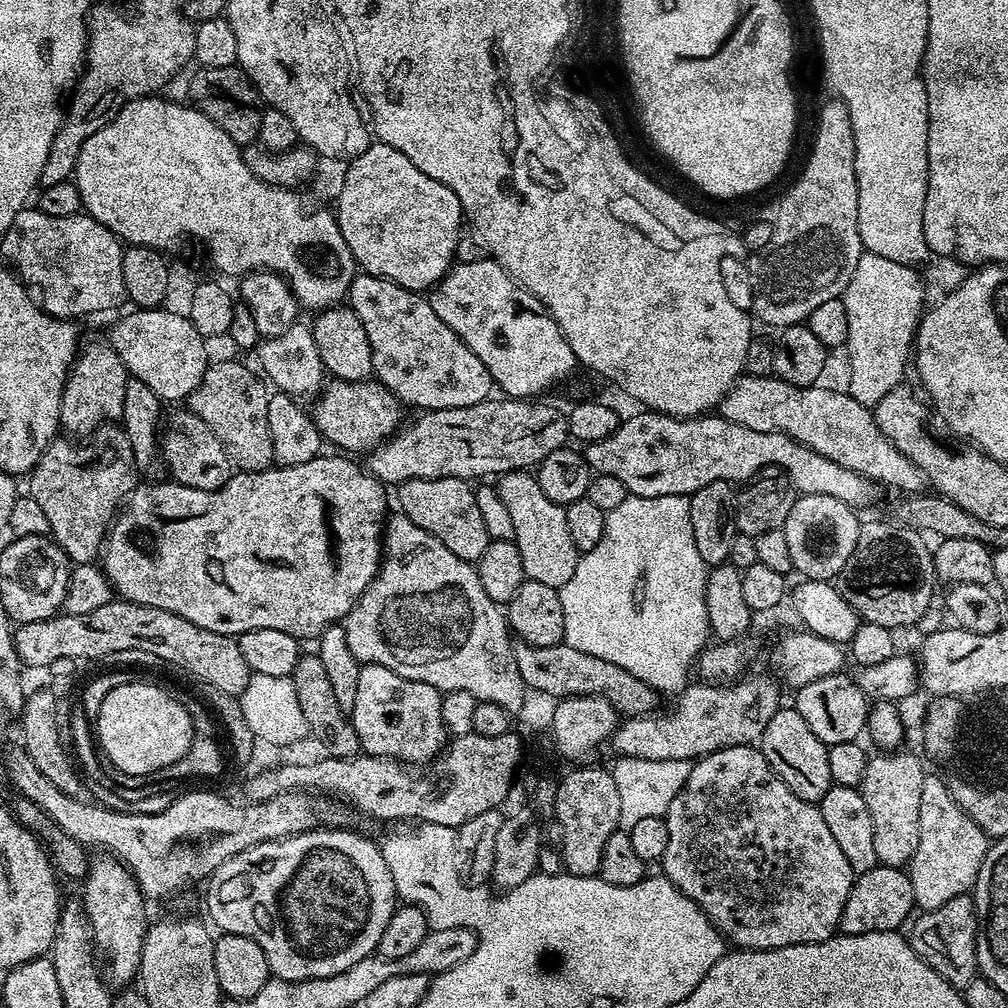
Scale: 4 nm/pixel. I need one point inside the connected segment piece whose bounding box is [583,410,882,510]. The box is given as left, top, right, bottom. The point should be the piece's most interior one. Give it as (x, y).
(654, 455)

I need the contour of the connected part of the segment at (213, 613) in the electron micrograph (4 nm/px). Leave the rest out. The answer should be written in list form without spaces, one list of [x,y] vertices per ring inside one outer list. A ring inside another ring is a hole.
[[[321,454],[302,466],[273,466],[261,472],[241,472],[233,474],[224,486],[216,490],[187,488],[180,483],[156,484],[160,482],[140,482],[123,503],[116,514],[102,549],[102,569],[112,585],[117,597],[132,604],[154,606],[170,610],[194,626],[202,626],[223,636],[238,638],[250,630],[282,630],[295,640],[315,641],[332,624],[339,624],[350,609],[359,602],[360,595],[370,586],[370,582],[380,570],[382,559],[382,537],[386,531],[386,517],[389,515],[388,496],[385,485],[381,484],[367,467],[355,464],[355,459],[344,454],[327,456]]]

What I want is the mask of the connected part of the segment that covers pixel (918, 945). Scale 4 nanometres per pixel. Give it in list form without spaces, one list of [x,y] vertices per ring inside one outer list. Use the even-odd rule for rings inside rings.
[[[971,895],[955,896],[950,898],[950,902],[946,902],[946,906],[938,906],[931,910],[924,910],[916,916],[916,921],[910,933],[910,943],[912,949],[921,956],[926,963],[933,968],[940,977],[957,990],[962,990],[966,986],[970,986],[970,982],[977,979],[980,963],[976,957],[976,941],[978,933],[981,931],[982,924],[976,921],[976,904],[972,901]]]

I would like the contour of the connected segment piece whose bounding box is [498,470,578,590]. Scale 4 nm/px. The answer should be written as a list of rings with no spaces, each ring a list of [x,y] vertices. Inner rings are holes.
[[[528,470],[503,473],[498,480],[498,491],[514,522],[515,542],[524,559],[525,577],[557,590],[566,586],[574,578],[578,553],[566,526],[564,508],[542,494],[542,486],[538,486],[535,475]]]

